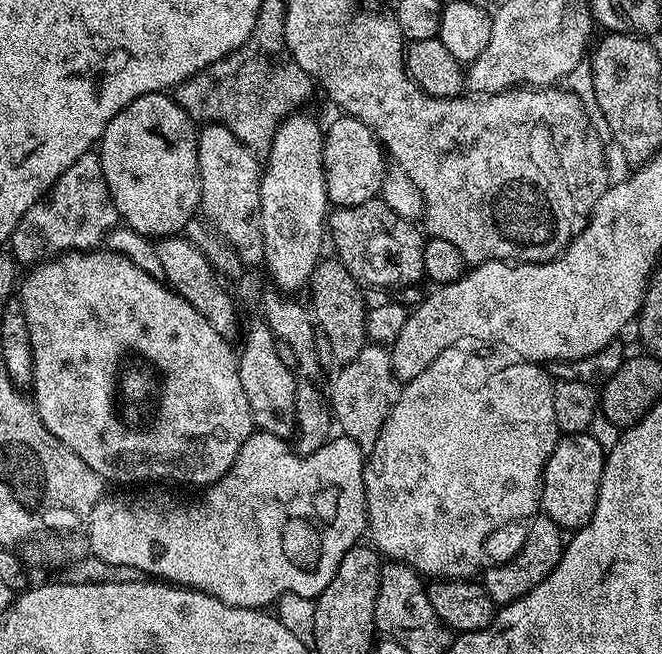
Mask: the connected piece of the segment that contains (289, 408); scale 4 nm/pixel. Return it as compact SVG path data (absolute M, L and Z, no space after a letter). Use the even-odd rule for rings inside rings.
M256 318L256 321L245 330L244 336L244 345L238 348L238 363L242 390L246 390L246 402L250 402L253 425L261 432L269 432L281 438L295 437L297 433L295 412L295 394L298 391L297 373L289 364L282 362L282 358L278 358L276 336L263 319Z

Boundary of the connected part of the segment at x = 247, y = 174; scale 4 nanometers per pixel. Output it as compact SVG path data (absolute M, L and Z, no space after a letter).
M205 123L199 129L198 170L200 208L209 224L234 246L246 266L264 264L264 235L260 217L260 178L262 164L253 152L225 124Z

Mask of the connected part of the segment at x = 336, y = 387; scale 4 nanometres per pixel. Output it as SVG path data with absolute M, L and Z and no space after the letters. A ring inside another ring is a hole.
M369 343L354 362L339 371L332 380L331 414L338 426L340 423L339 431L367 454L374 450L374 442L378 442L378 434L402 391L401 381L392 369L392 353L387 347Z

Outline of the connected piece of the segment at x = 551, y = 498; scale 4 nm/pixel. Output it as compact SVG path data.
M591 431L561 435L540 478L540 508L561 530L579 530L592 521L604 473L606 451Z

